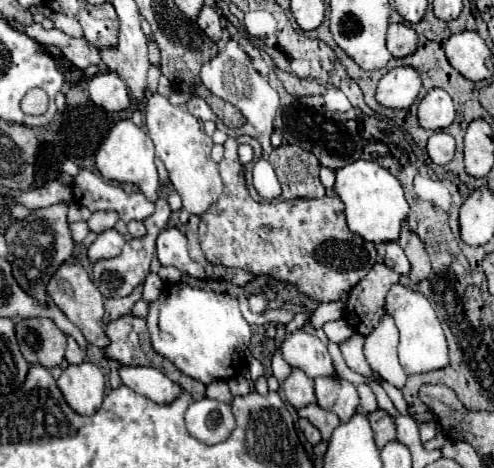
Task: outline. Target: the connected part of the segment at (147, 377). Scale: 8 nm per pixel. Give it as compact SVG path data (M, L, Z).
M123 366L119 370L121 382L129 386L131 390L155 400L157 404L169 404L181 394L181 388L167 380L159 370L155 368L141 368L141 366Z

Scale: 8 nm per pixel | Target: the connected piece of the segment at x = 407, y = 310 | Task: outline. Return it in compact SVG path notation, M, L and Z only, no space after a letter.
M395 284L391 286L385 298L385 310L391 312L399 328L399 334L401 334L399 362L407 374L425 374L431 370L445 368L449 364L449 348L447 348L447 340L445 340L441 322L435 316L435 310L431 308L429 300L421 292Z

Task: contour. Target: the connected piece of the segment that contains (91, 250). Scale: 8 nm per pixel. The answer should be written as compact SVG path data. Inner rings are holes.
M105 230L97 236L97 240L87 248L87 254L89 254L89 260L95 262L95 260L101 260L101 258L115 258L119 256L121 248L125 244L125 238L115 230Z

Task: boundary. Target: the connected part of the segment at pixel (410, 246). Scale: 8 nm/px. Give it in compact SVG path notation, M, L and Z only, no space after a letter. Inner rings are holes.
M403 226L397 244L405 250L405 254L407 254L409 262L411 262L411 274L409 274L409 278L411 278L411 286L415 286L417 282L425 280L431 274L431 260L429 260L429 254L425 250L425 244L407 226Z

